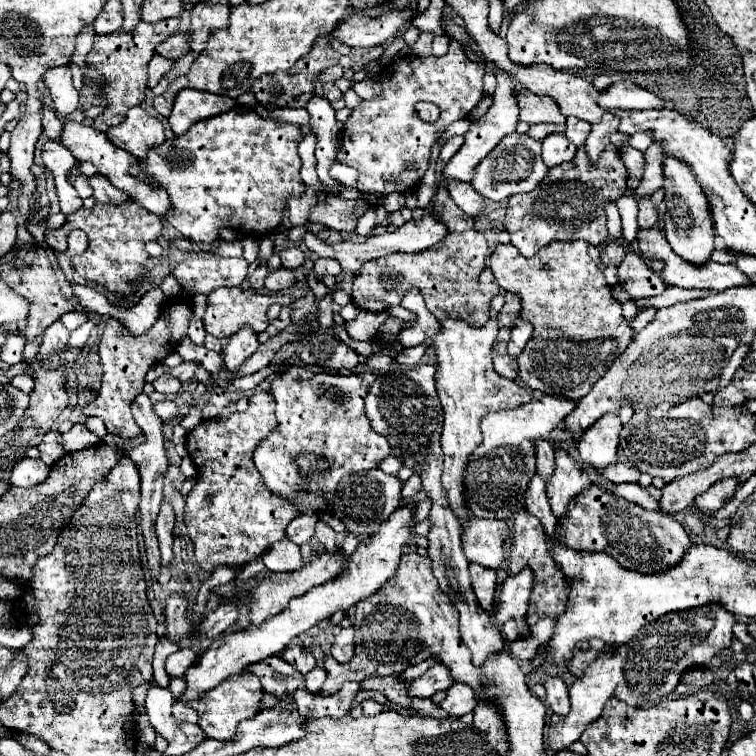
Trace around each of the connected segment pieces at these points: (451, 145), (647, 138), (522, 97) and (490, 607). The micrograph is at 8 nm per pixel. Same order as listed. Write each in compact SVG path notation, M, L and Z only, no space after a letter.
M452 136L452 138L448 138L448 140L444 142L444 146L440 148L440 160L448 162L448 160L460 150L462 144L464 144L464 138L462 138L462 136Z
M637 132L630 136L629 145L644 152L654 142L654 136L650 132Z
M520 90L518 94L518 108L520 108L520 120L528 124L564 124L566 116L562 116L558 104L550 98L542 98L532 94L530 90Z
M470 564L470 578L472 578L472 588L474 594L480 602L480 606L486 612L494 612L494 590L496 590L496 572L490 568L484 568L480 564Z

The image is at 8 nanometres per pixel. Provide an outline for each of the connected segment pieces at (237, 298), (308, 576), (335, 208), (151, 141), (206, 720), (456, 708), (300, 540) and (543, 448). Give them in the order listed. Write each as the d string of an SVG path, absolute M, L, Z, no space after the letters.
M232 286L232 288L218 288L214 292L208 294L208 308L206 308L206 316L204 316L204 328L208 334L216 336L216 338L228 338L234 332L238 332L242 328L242 324L250 324L256 332L264 332L266 328L266 310L278 302L280 306L290 306L292 298L286 296L266 296L266 294L258 294L254 290L244 290L240 286Z
M340 548L336 552L320 552L316 554L310 562L306 562L302 568L294 570L294 572L276 572L276 574L268 574L262 582L258 582L254 588L252 588L252 602L250 602L250 622L252 624L260 624L264 622L266 618L274 616L274 614L280 614L288 608L288 602L296 596L302 596L306 594L310 588L314 586L320 586L328 580L332 580L334 576L340 576L348 564L348 558Z
M328 196L324 204L314 206L310 220L324 224L332 230L352 234L358 218L368 210L368 206L370 204L366 200L346 200L346 198L334 200L332 196Z
M140 106L130 108L126 120L118 126L112 126L106 132L106 136L108 136L108 140L114 140L114 144L118 144L118 148L130 152L138 160L144 160L150 148L154 148L166 140L162 122L158 118L150 116Z
M240 672L236 676L230 676L226 680L222 680L216 688L212 688L210 692L202 694L200 700L196 702L196 710L200 714L198 726L204 730L204 734L208 738L216 738L216 740L230 740L236 732L236 726L240 720L250 718L258 712L258 702L262 698L262 686L260 680L250 674L250 672Z
M456 682L454 686L448 688L448 696L446 700L440 704L450 716L458 718L462 714L468 714L476 708L476 698L474 698L474 690L468 684Z
M300 514L296 516L288 526L286 526L286 534L294 544L306 544L312 540L314 536L314 526L316 526L318 518L316 516L306 516Z
M540 440L538 444L538 474L548 480L554 474L554 448L548 440Z

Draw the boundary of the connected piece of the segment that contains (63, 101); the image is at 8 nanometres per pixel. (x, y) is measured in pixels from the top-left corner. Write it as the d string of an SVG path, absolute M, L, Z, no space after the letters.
M68 66L50 68L44 74L42 80L44 80L46 88L50 90L56 114L62 116L62 118L70 116L76 110L78 98L80 98L78 90L72 86L72 72L70 72L70 68Z

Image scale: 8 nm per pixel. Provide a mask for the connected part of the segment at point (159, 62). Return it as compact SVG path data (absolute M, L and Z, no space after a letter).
M152 56L150 60L150 72L148 72L148 86L154 88L158 84L158 80L174 66L176 62L170 60L170 58L164 58L164 56Z

